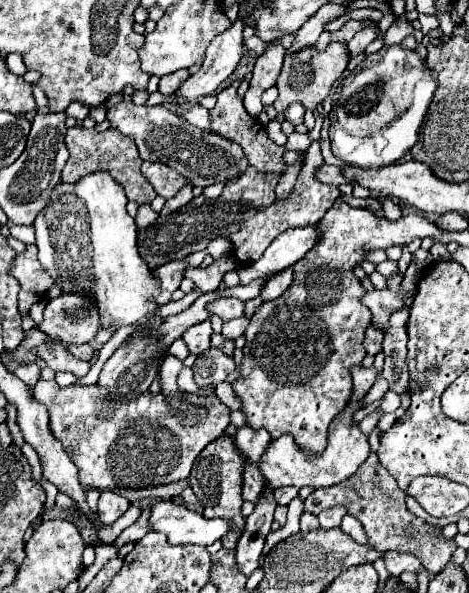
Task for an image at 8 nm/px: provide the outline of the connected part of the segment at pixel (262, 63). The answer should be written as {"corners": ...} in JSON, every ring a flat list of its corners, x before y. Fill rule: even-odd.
{"corners":[[278,43,278,45,268,45,266,53,256,59,256,65,254,65,254,71,252,71,252,81,250,81,250,87,244,95,244,107,252,117,258,117,260,111,264,109,262,103,260,103,260,95,268,87,276,85,276,79,278,79,280,69,282,69,284,55,286,55,286,49]]}

